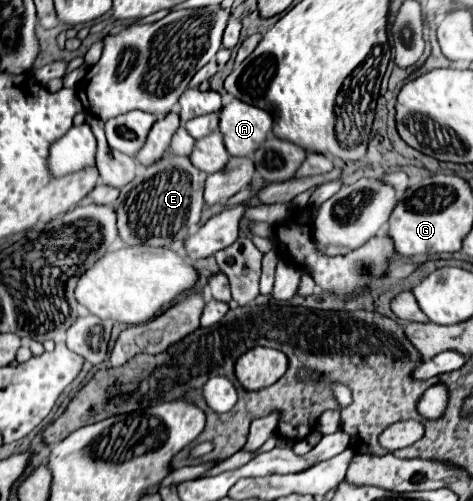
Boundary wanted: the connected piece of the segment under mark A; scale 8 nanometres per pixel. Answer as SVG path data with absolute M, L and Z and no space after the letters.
M232 100L220 110L220 132L230 156L252 156L272 128L272 114Z

